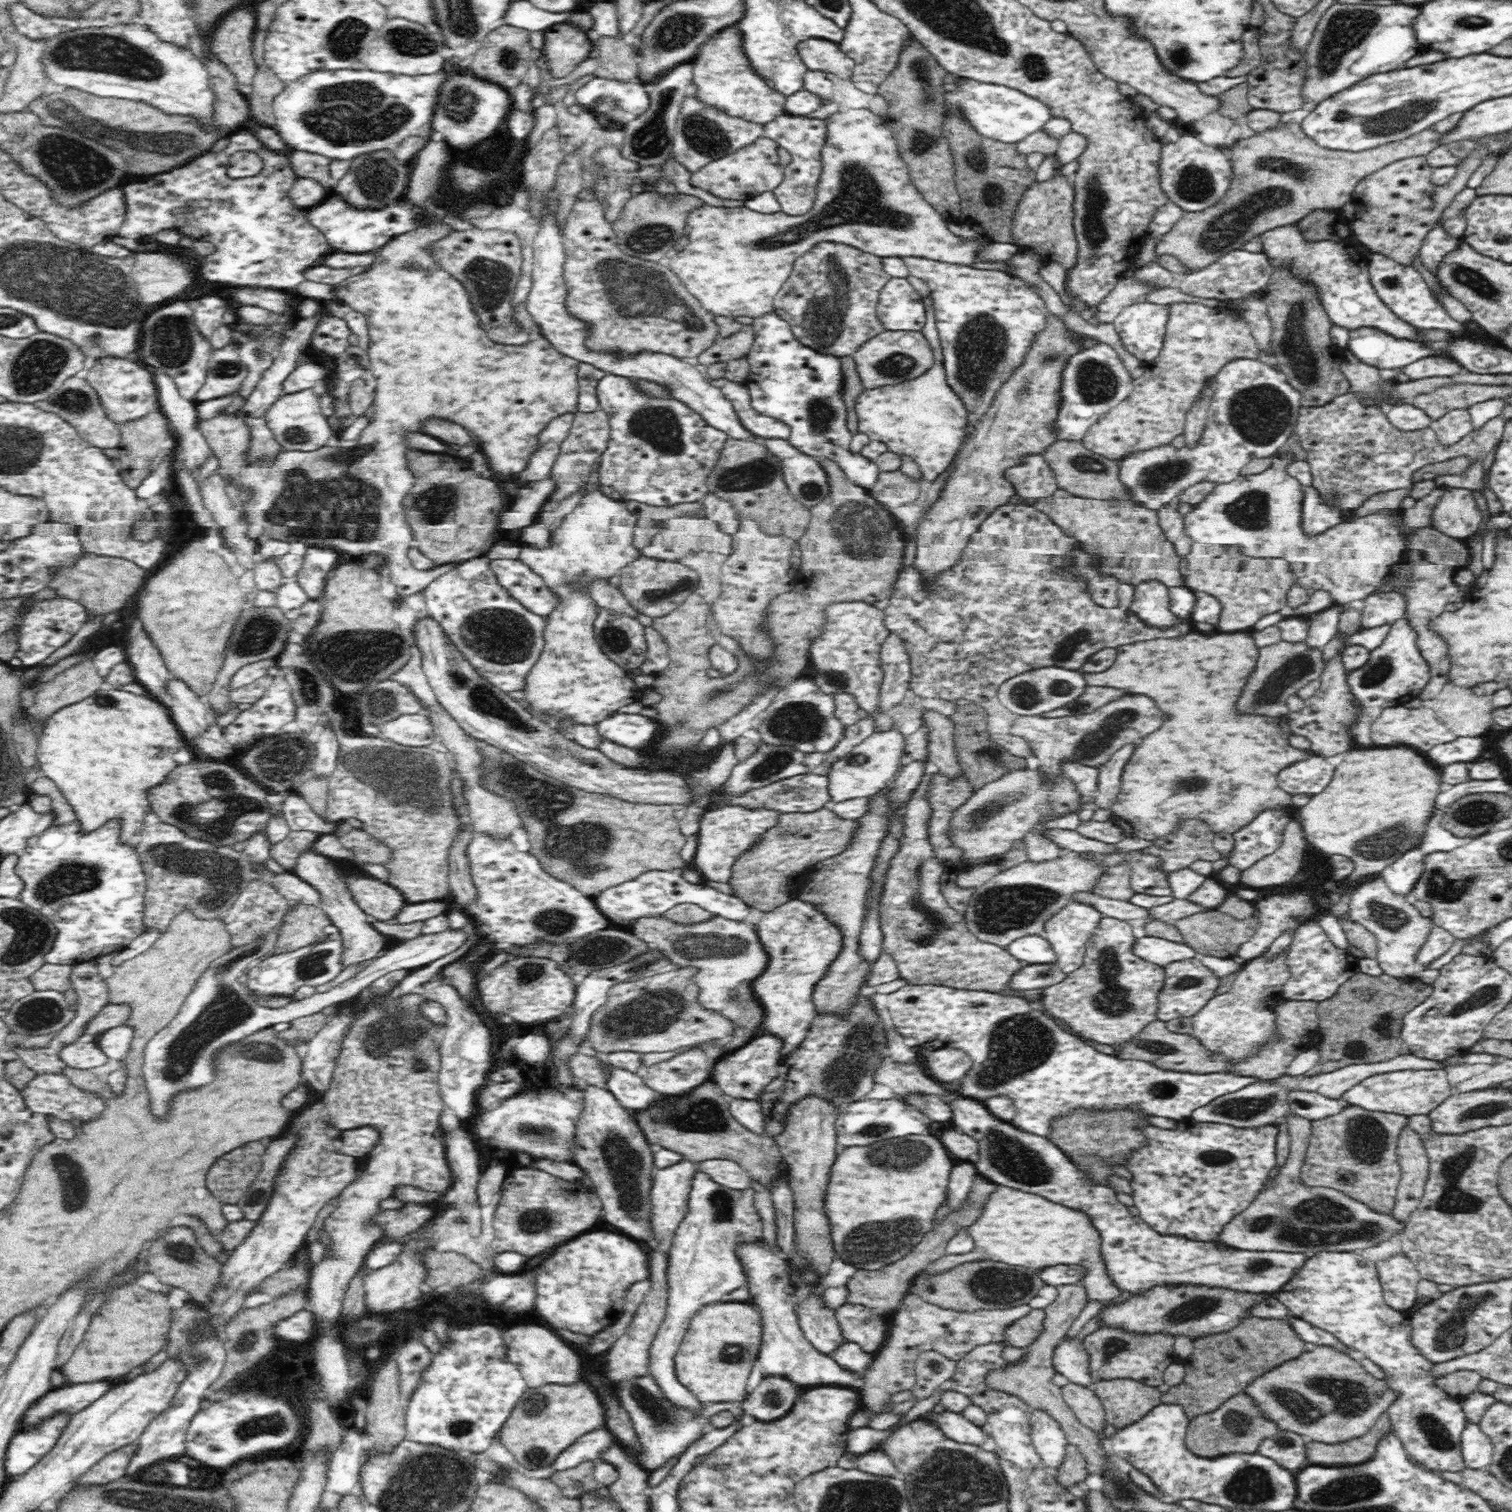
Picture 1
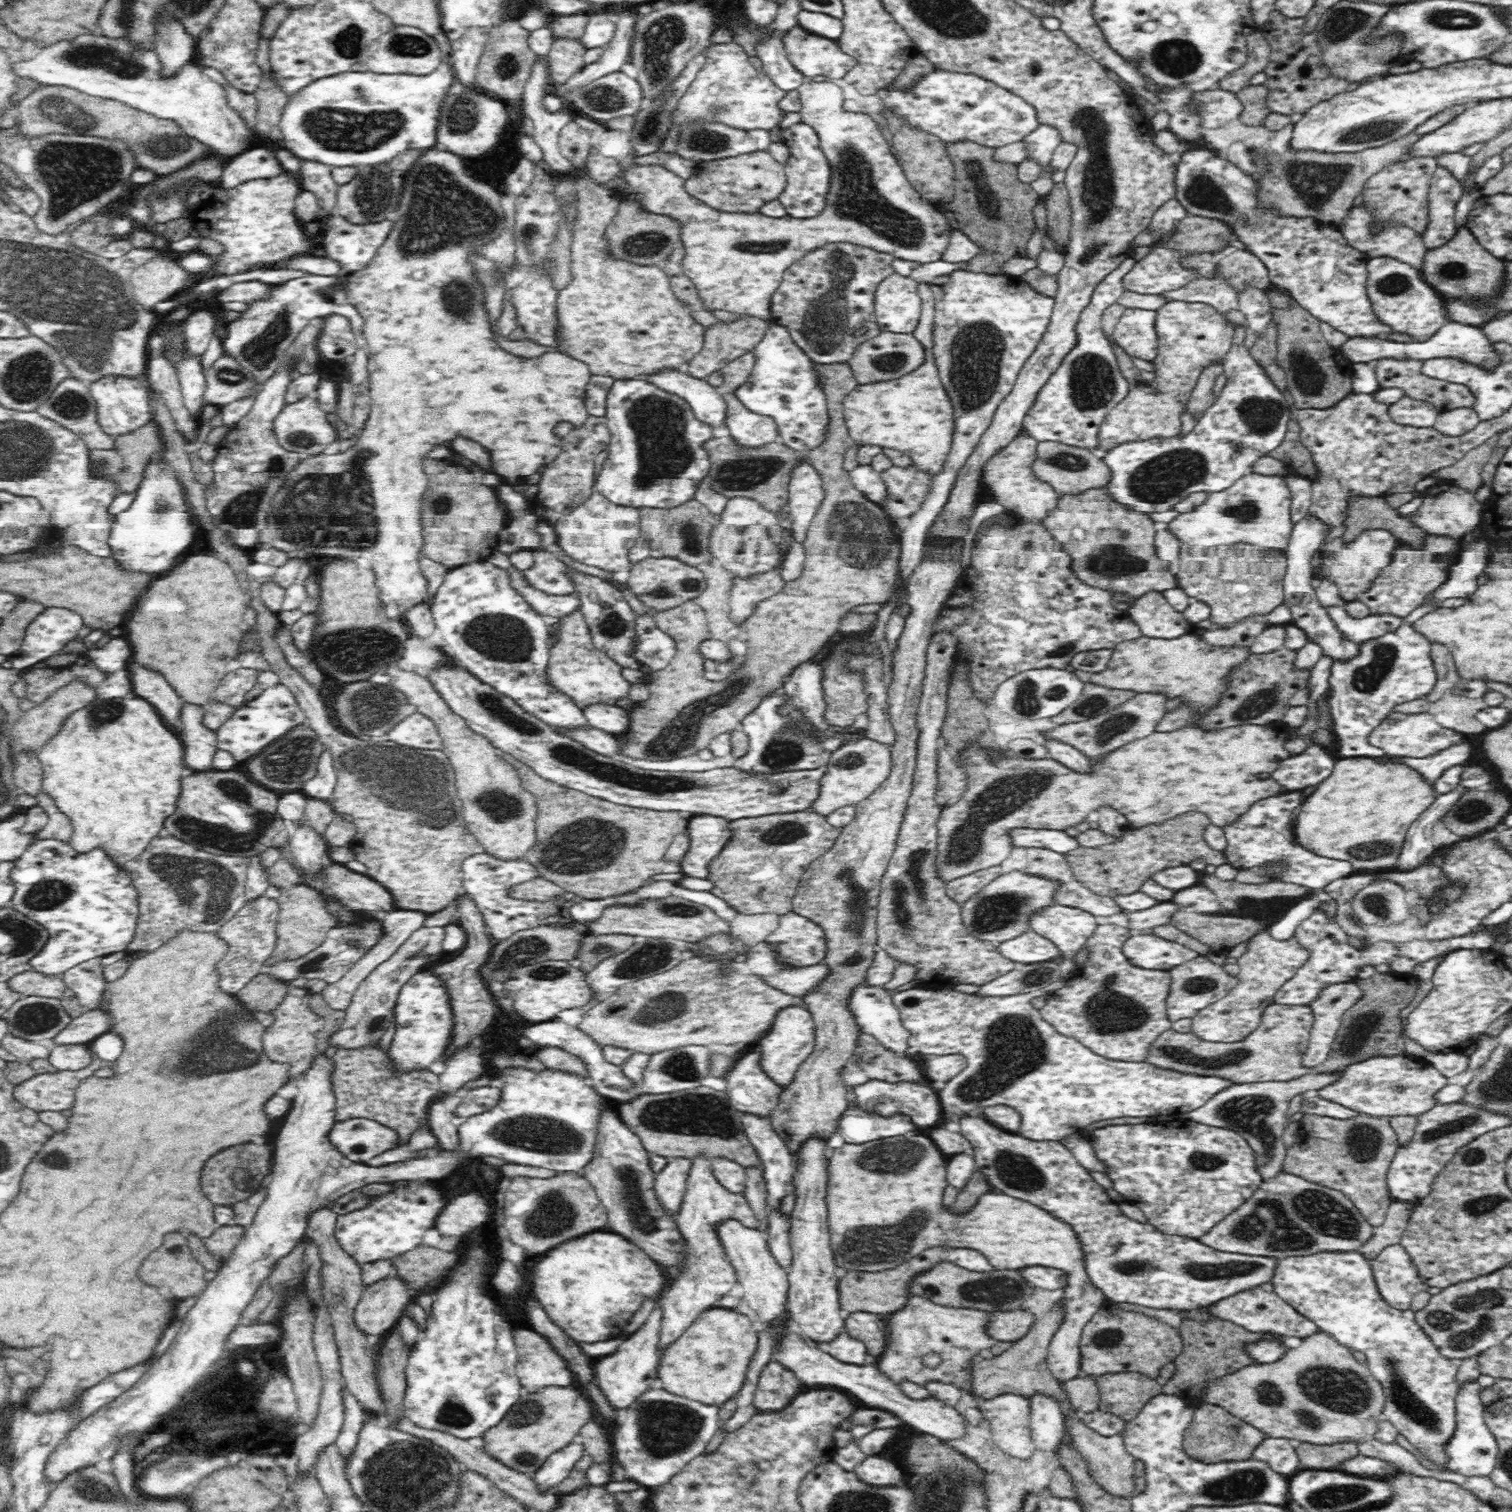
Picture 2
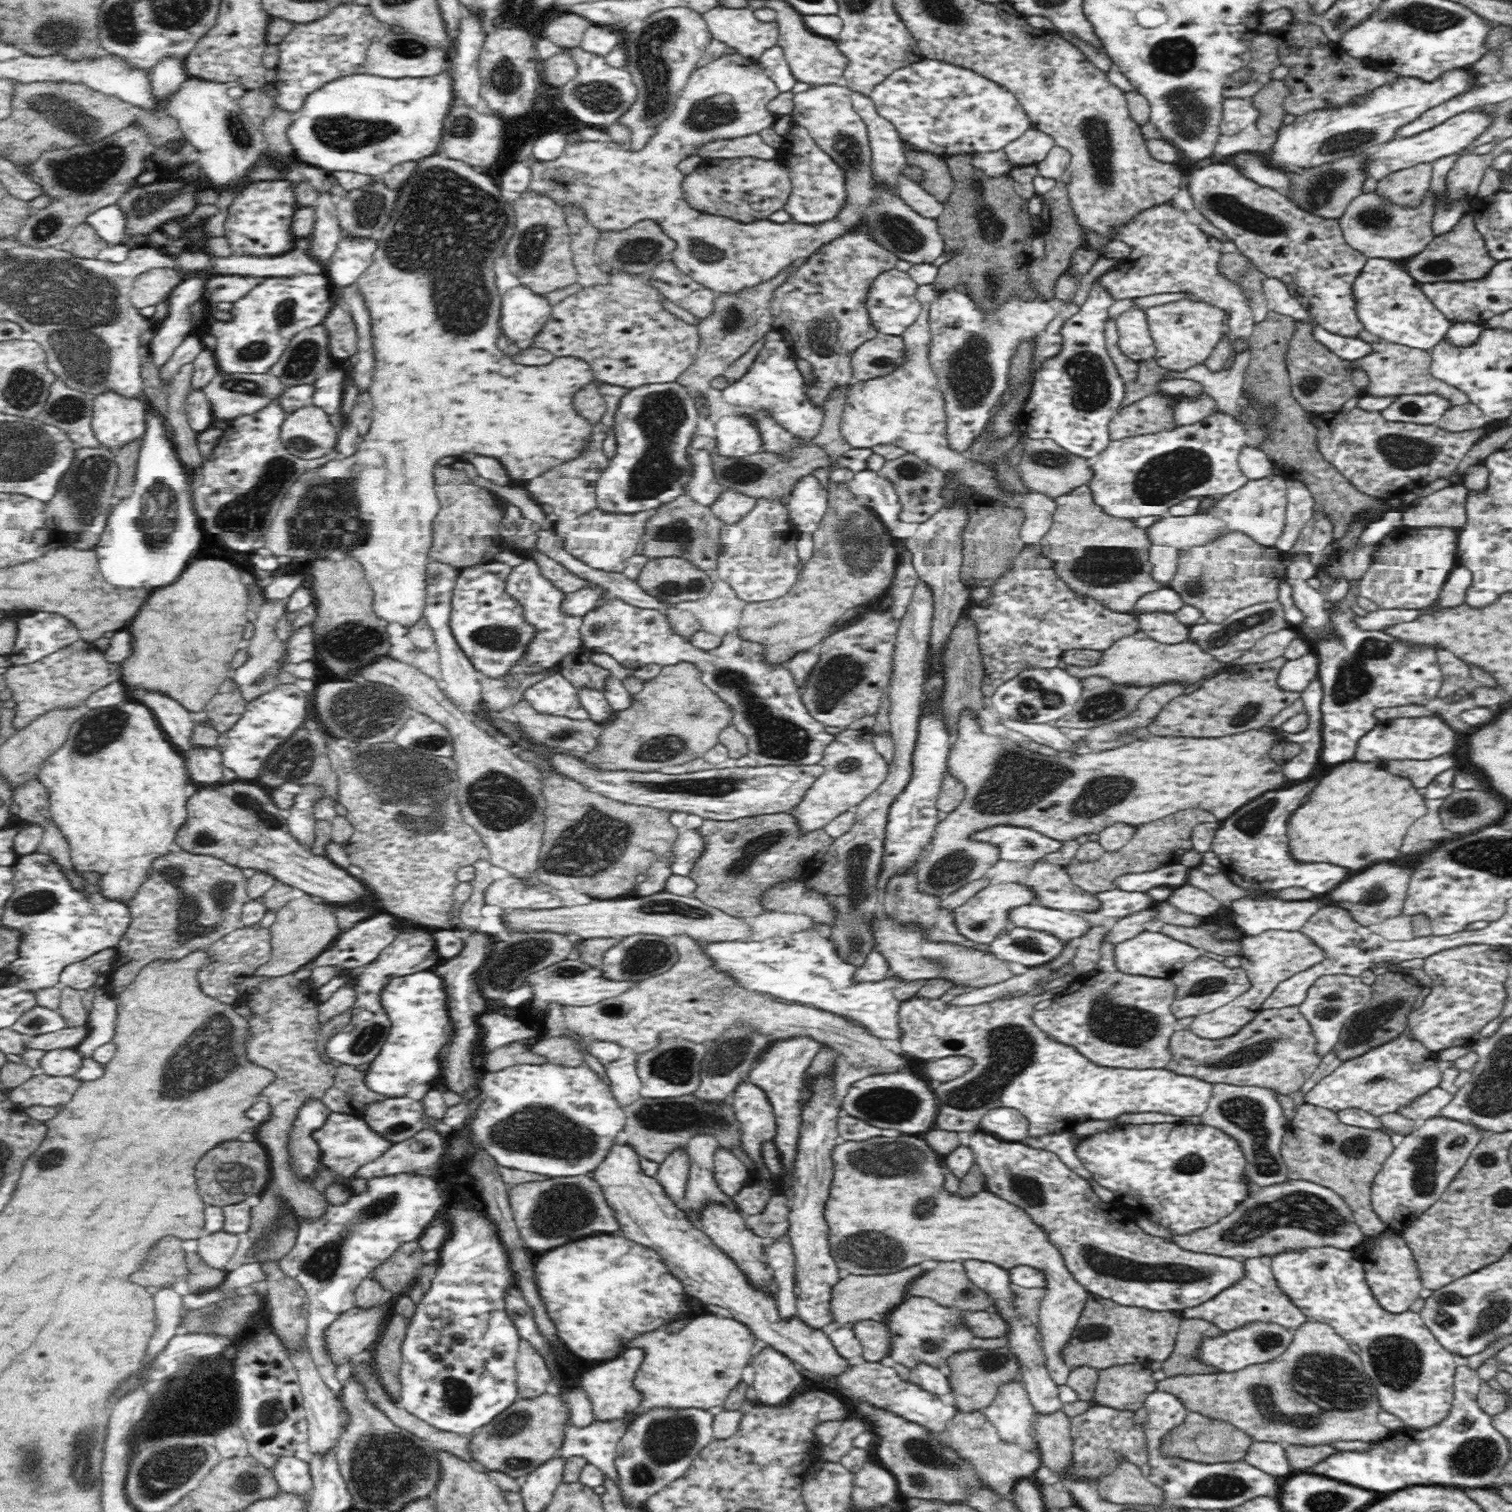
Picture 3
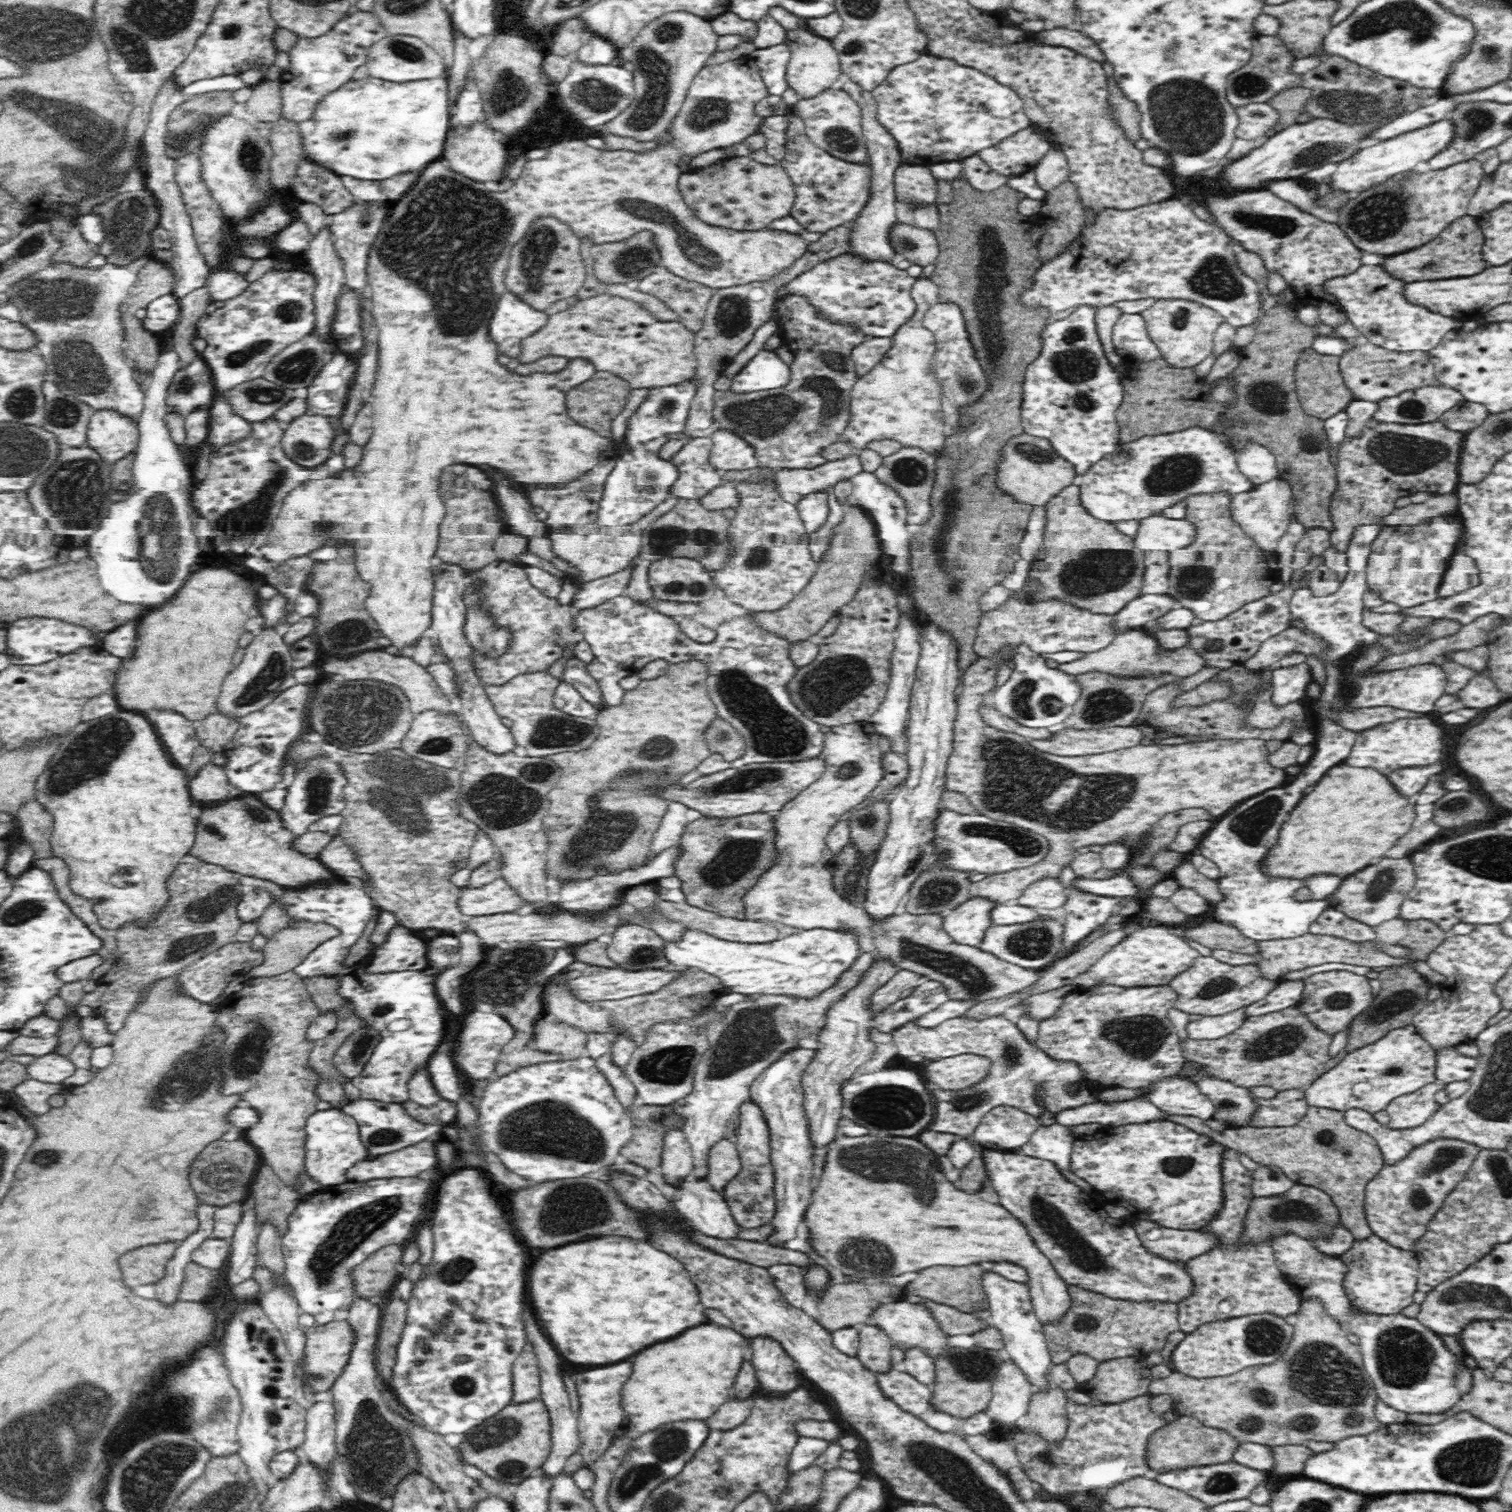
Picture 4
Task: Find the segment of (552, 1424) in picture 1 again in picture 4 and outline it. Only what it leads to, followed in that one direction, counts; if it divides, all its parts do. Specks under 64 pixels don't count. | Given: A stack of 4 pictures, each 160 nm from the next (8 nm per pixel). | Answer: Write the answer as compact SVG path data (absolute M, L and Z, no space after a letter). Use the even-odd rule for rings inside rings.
M534 1399L525 1403L514 1403L503 1408L466 1434L460 1443L464 1462L486 1472L496 1480L516 1485L525 1478L539 1472L550 1454L552 1446L551 1420L544 1401Z

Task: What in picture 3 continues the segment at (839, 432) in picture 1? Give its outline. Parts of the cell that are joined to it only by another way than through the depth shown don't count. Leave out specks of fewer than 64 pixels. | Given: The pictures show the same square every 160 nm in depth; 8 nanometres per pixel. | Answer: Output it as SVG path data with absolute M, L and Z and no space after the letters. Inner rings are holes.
M767 332L764 345L752 366L741 379L723 390L723 398L744 415L748 411L764 412L788 433L797 439L804 439L805 444L812 444L811 440L821 429L825 411L814 406L806 396L806 383L796 359L796 354L787 345L781 332ZM863 470L856 472L847 486L859 504L872 509L888 532L893 534L892 528L898 522L901 505L892 483L877 472Z

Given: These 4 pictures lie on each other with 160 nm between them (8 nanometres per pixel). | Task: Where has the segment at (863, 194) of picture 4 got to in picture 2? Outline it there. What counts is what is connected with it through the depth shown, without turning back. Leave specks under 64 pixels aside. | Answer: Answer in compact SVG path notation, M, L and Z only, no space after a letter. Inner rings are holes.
M800 121L789 128L778 126L778 137L780 141L790 150L790 156L784 163L787 182L785 190L778 196L778 201L784 206L786 213L794 218L812 218L818 216L825 210L827 193L829 190L831 169L828 160L820 149L819 137L812 126Z

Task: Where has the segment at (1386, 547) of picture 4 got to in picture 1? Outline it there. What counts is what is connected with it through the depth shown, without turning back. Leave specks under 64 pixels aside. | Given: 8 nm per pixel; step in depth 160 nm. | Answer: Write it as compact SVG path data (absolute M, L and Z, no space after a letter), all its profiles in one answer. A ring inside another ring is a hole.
M1372 593L1364 598L1361 614L1361 628L1372 629L1378 626L1391 626L1405 618L1406 603L1400 593Z

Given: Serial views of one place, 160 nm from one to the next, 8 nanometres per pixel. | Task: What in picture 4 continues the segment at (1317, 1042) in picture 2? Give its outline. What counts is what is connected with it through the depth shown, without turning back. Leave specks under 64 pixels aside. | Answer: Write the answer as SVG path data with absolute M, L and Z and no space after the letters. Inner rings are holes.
M1344 970L1326 971L1315 973L1303 980L1302 1000L1296 1007L1313 1022L1315 1027L1334 1036L1337 1032L1346 1031L1353 1018L1365 1011L1373 998L1369 978L1366 975Z

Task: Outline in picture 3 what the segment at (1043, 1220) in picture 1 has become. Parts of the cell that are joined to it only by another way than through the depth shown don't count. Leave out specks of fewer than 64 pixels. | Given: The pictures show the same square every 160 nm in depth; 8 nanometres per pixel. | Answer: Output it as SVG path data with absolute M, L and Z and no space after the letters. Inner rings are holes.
M904 1135L898 1136L898 1142L874 1142L874 1156L872 1156L872 1152L866 1152L866 1154L864 1154L864 1152L854 1152L854 1166L856 1166L856 1168L852 1166L852 1162L850 1162L850 1158L848 1158L848 1152L844 1152L844 1148L840 1146L840 1144L844 1144L844 1142L838 1142L838 1146L835 1146L831 1157L834 1167L834 1180L831 1182L832 1188L829 1190L830 1198L827 1198L826 1212L823 1211L823 1216L827 1221L831 1254L837 1261L837 1266L839 1268L841 1267L842 1270L848 1270L849 1273L855 1275L894 1273L904 1269L906 1267L906 1258L910 1258L910 1254L914 1254L914 1250L918 1250L918 1258L920 1258L920 1260L910 1262L910 1266L916 1266L916 1264L926 1262L926 1260L942 1260L942 1262L950 1262L950 1260L972 1260L972 1258L978 1258L978 1260L984 1260L984 1262L997 1264L1007 1271L1015 1266L1024 1265L1041 1270L1046 1275L1047 1282L1045 1286L1047 1289L1045 1297L1041 1300L1038 1307L1038 1316L1041 1322L1041 1329L1039 1330L1041 1348L1044 1357L1046 1357L1044 1365L1048 1374L1057 1385L1067 1384L1072 1368L1066 1365L1066 1361L1063 1360L1061 1352L1063 1351L1063 1347L1065 1347L1067 1342L1071 1339L1071 1335L1078 1324L1078 1319L1082 1314L1083 1307L1086 1306L1086 1301L1090 1292L1084 1289L1082 1285L1078 1284L1078 1281L1075 1280L1071 1272L1067 1269L1067 1266L1064 1264L1062 1253L1059 1252L1058 1247L1052 1245L1051 1242L1046 1242L1047 1234L1045 1232L1042 1234L1042 1227L1034 1226L1034 1220L1032 1220L1024 1210L1018 1210L1018 1206L1014 1206L1014 1204L1010 1204L1010 1202L1006 1202L1006 1200L994 1196L992 1192L988 1192L988 1194L980 1192L980 1194L976 1194L976 1196L972 1196L972 1198L950 1196L946 1190L942 1190L942 1188L944 1188L944 1176L942 1176L942 1168L944 1168L944 1165L942 1164L942 1166L940 1166L940 1162L938 1162L938 1154L936 1154L936 1152L934 1152L934 1150L932 1150L924 1140L922 1140L922 1138L916 1138L916 1136L912 1135L907 1136L908 1138ZM862 1154L864 1154L864 1156L862 1156ZM870 1174L874 1174L874 1176L870 1176ZM938 1190L940 1190L938 1202L936 1202L936 1200L930 1200L930 1198L934 1198L934 1194L938 1194ZM934 1202L936 1202L936 1208L930 1210L930 1208L934 1206ZM926 1210L930 1210L930 1214L926 1214ZM862 1250L864 1250L864 1252Z

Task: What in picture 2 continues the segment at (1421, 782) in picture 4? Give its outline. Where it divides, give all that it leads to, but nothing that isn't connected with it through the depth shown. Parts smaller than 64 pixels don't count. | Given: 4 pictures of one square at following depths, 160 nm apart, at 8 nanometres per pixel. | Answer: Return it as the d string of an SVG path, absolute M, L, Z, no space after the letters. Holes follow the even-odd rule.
M1464 742L1458 746L1450 746L1446 750L1440 750L1426 758L1394 758L1394 760L1408 764L1410 768L1418 770L1426 778L1426 782L1434 784L1434 780L1440 778L1444 770L1458 764L1466 764L1470 758L1472 758L1472 746L1470 742Z

